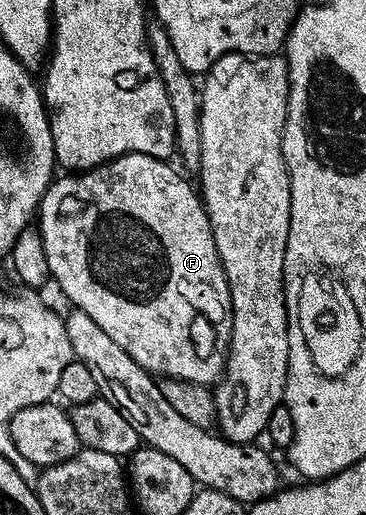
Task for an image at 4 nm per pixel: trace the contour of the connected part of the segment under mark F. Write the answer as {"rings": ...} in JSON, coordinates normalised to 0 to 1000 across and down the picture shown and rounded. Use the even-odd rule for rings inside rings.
{"rings":[[[352,297],[322,301],[306,315],[290,315],[284,320],[268,322],[246,332],[189,338],[178,342],[183,346],[158,344],[126,363],[126,369],[112,383],[107,414],[101,419],[101,441],[112,452],[112,464],[117,466],[120,489],[128,495],[137,538],[148,550],[156,548],[169,567],[199,586],[194,590],[208,600],[238,606],[238,614],[246,614],[249,621],[257,621],[260,629],[281,639],[281,645],[287,645],[314,668],[325,668],[325,672],[336,676],[374,707],[407,724],[443,732],[484,734],[505,742],[530,742],[538,748],[571,750],[601,736],[604,728],[612,724],[615,703],[623,695],[628,652],[637,649],[637,594],[628,590],[628,559],[620,551],[617,532],[609,528],[604,499],[596,497],[593,468],[585,464],[585,452],[577,450],[574,427],[563,416],[557,390],[546,384],[530,359],[525,365],[525,361],[467,320],[473,318],[462,317],[454,309],[402,303],[399,297]]]}

